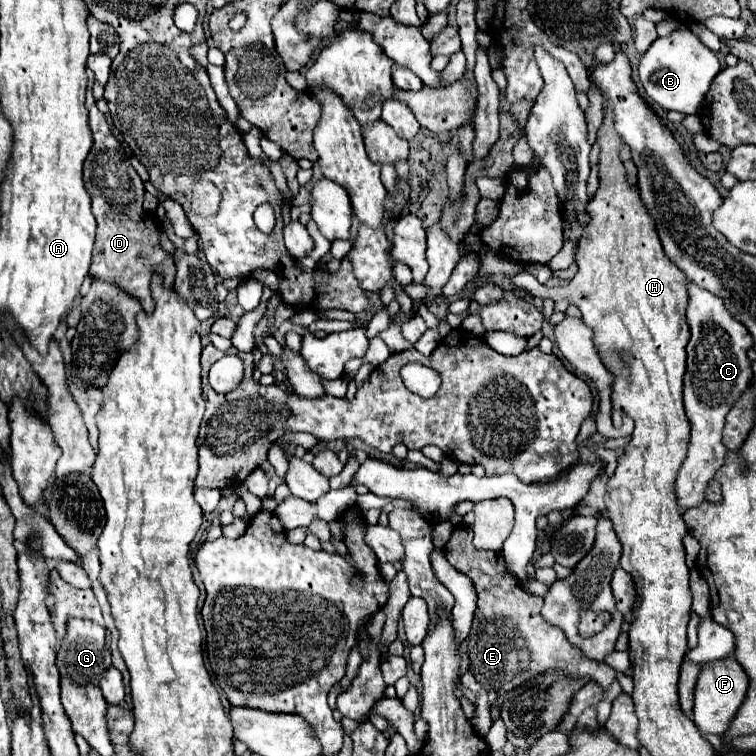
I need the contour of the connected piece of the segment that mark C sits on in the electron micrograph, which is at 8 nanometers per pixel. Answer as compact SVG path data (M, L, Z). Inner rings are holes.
M689 283L687 323L691 329L691 339L687 345L687 373L683 397L691 421L691 441L685 465L681 467L681 473L677 477L677 499L681 501L683 511L703 501L707 481L723 465L727 453L721 435L725 427L725 417L753 381L751 361L747 357L747 349L753 345L753 339L745 325L729 315L717 295L701 289L695 283Z

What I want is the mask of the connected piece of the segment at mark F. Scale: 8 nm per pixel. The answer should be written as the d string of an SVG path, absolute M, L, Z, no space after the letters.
M729 657L729 661L715 661L707 663L709 669L701 673L701 681L697 683L695 693L695 707L693 707L693 721L701 735L717 735L721 741L725 741L725 735L731 727L731 721L735 719L739 707L745 701L747 689L749 689L749 677L743 671L743 667L735 661L735 657Z

